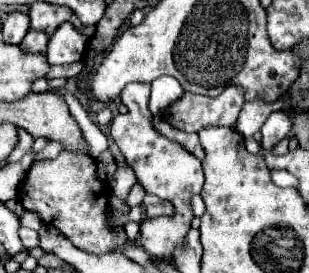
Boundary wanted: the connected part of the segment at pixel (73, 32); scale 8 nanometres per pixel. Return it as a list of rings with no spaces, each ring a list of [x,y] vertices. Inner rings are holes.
[[[64,23],[50,37],[46,59],[50,65],[68,65],[74,61],[82,61],[86,53],[86,45],[88,45],[88,37],[84,37],[74,25]]]

